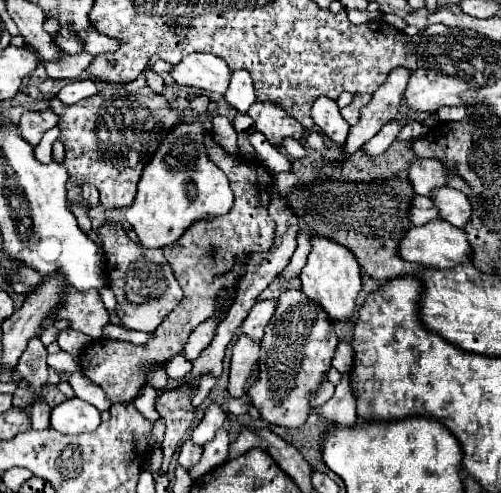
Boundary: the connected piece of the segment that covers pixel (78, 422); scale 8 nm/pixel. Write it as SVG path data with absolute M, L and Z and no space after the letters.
M79 398L57 404L51 412L51 428L61 434L83 434L93 432L101 424L101 412Z

